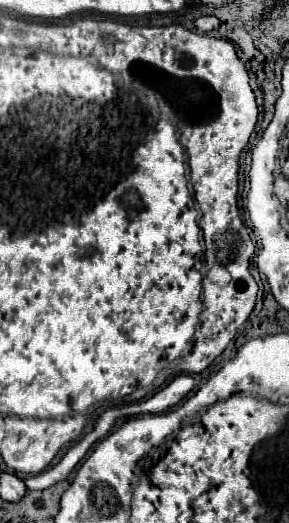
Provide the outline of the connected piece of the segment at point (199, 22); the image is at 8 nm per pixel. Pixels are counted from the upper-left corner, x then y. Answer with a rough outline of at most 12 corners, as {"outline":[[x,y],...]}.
{"outline":[[198,17],[194,21],[200,33],[218,29],[216,17]]}

